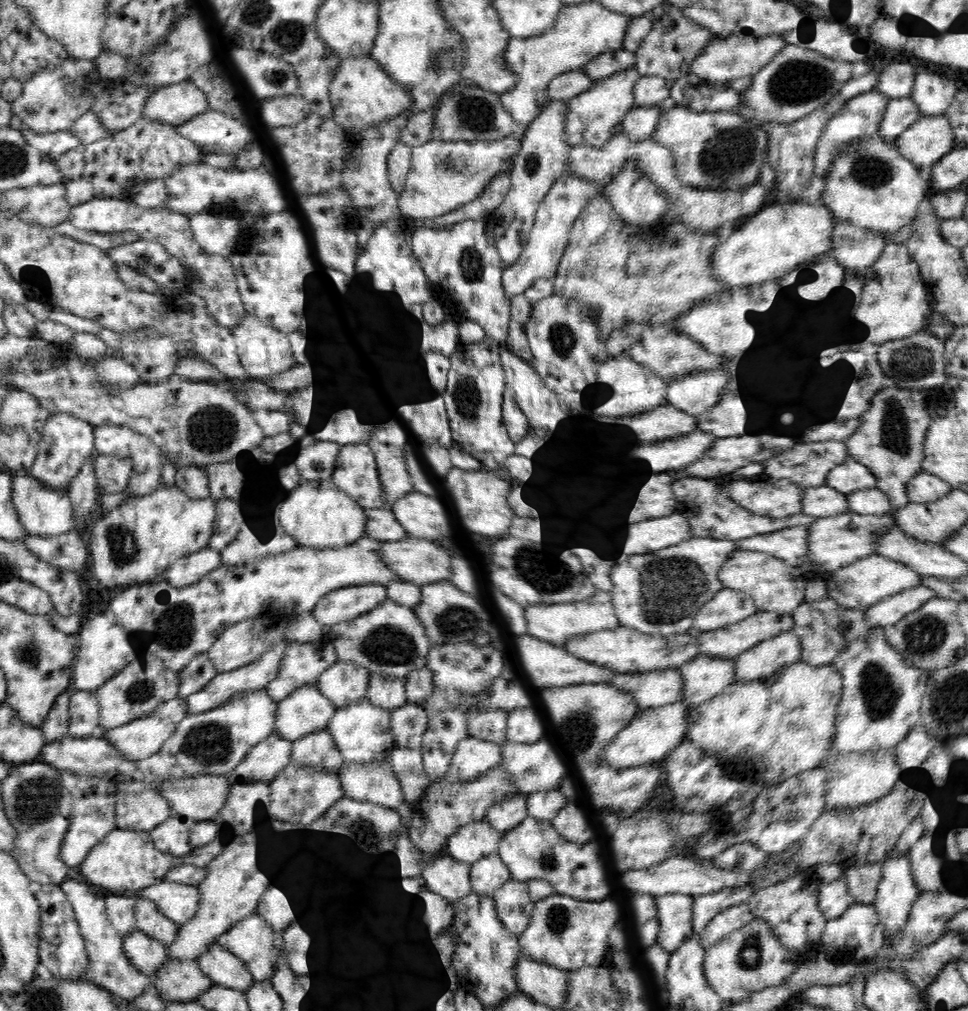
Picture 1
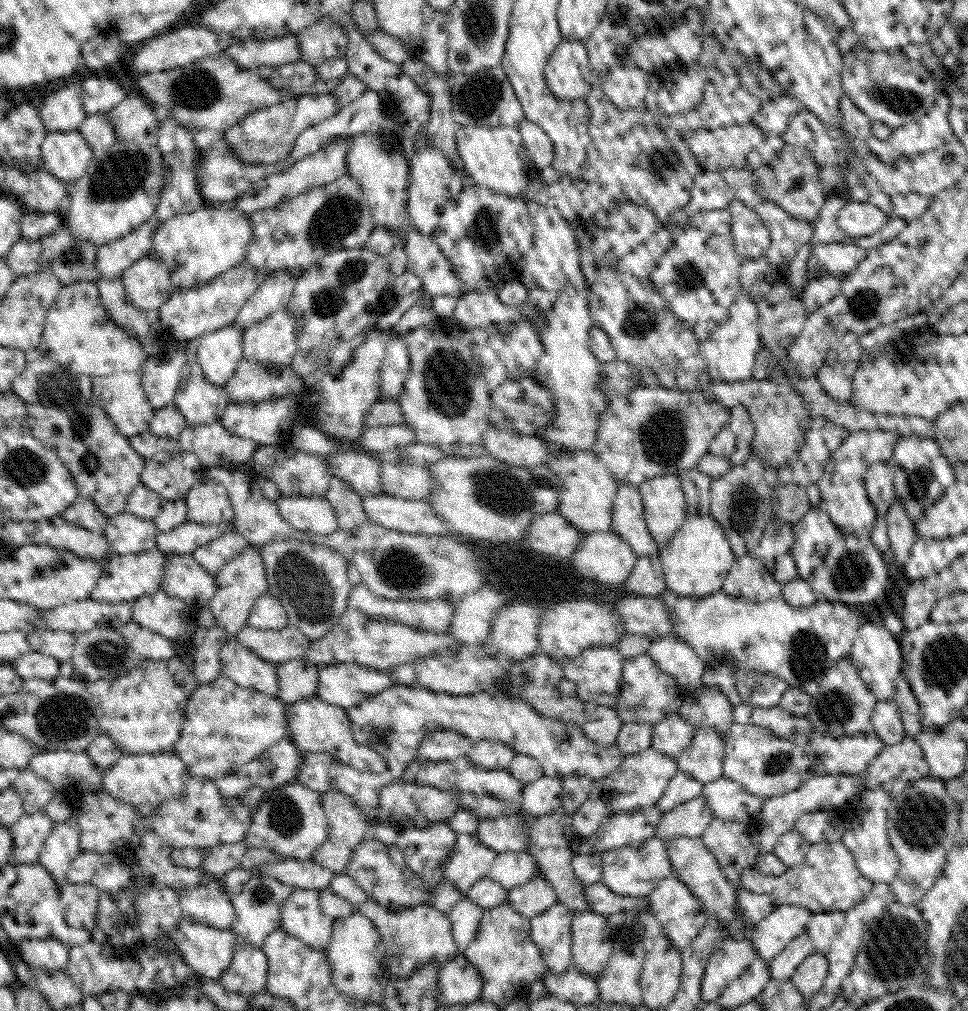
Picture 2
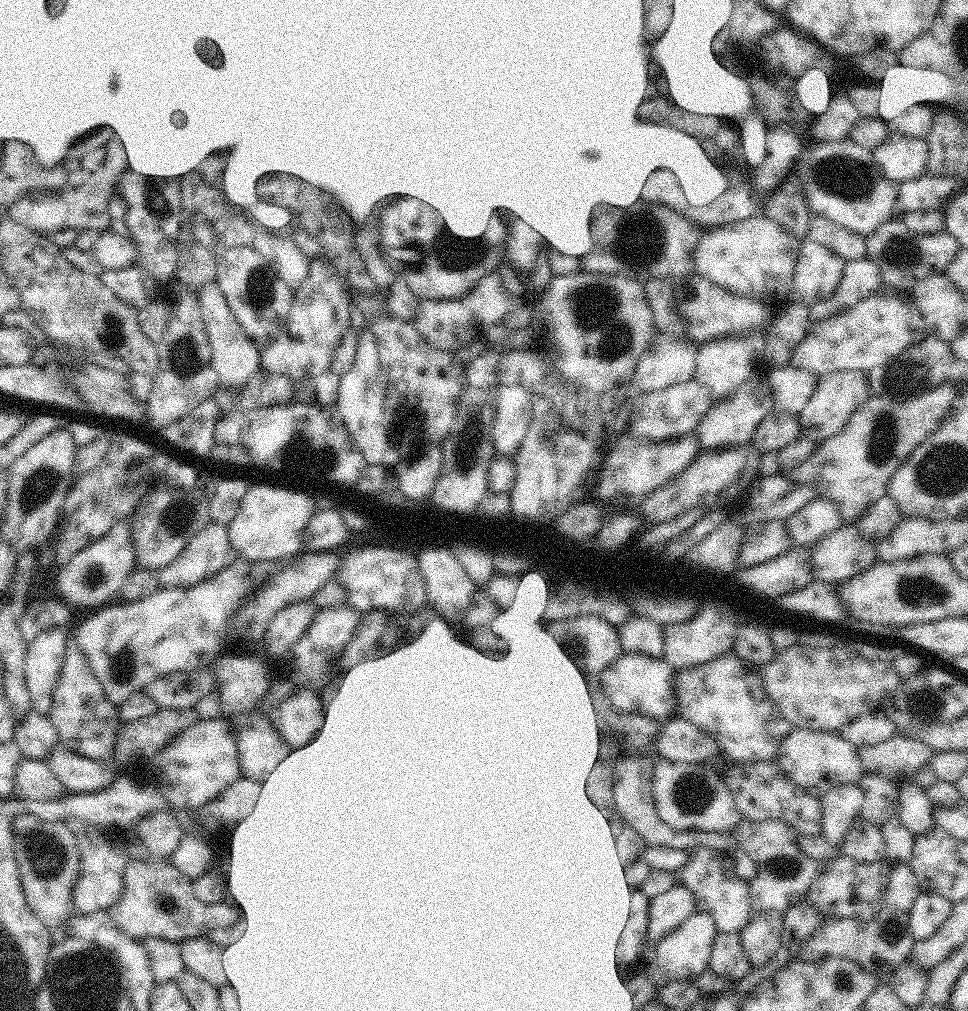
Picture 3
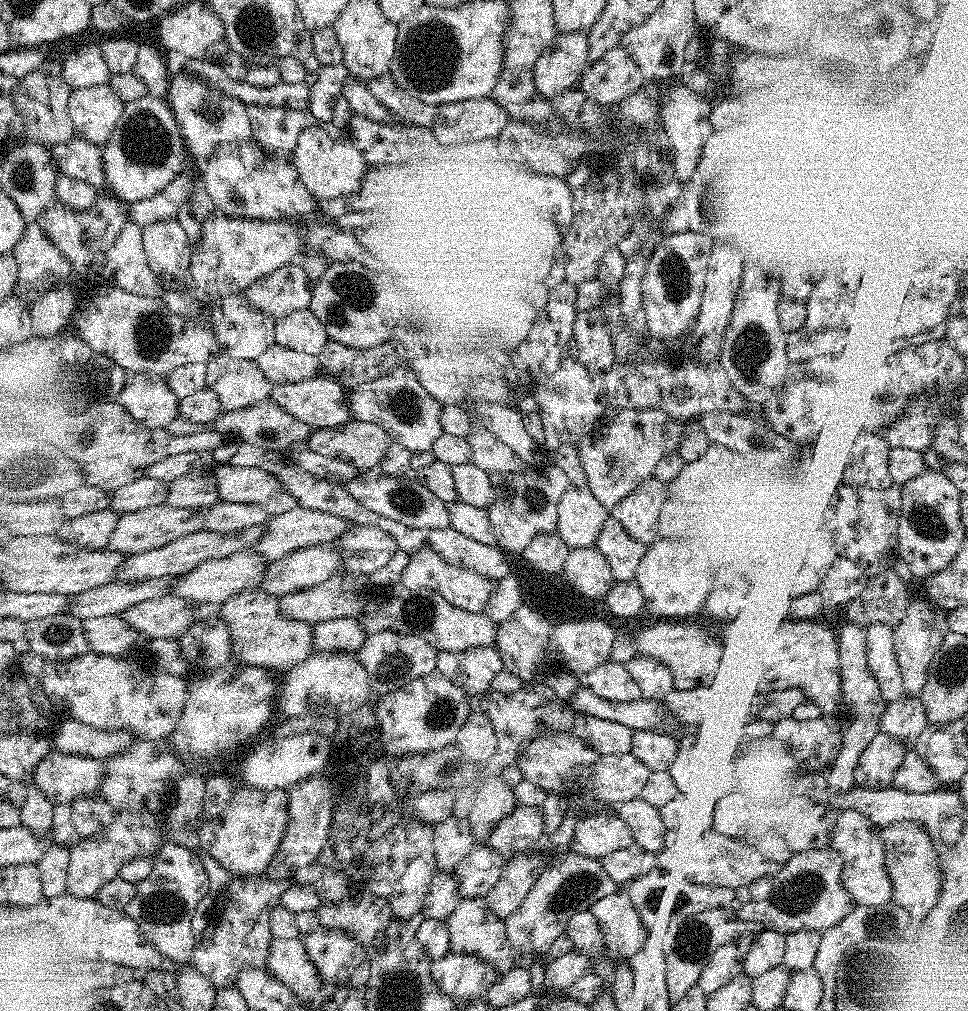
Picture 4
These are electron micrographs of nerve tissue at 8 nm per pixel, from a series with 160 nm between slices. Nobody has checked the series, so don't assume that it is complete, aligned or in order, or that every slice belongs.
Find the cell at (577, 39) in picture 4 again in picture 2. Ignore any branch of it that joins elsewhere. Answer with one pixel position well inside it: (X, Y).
(566, 74)

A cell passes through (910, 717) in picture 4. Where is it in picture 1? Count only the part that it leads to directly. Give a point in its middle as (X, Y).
(84, 713)

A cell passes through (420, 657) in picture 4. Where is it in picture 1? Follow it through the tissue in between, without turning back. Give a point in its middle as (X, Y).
(658, 688)

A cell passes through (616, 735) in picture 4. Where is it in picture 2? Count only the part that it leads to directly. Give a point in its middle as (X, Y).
(633, 738)

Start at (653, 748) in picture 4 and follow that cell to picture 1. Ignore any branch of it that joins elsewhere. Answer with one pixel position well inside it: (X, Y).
(347, 684)

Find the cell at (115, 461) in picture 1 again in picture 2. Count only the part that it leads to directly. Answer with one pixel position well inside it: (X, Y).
(879, 481)

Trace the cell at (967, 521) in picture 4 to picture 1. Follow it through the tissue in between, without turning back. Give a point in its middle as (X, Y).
(41, 511)

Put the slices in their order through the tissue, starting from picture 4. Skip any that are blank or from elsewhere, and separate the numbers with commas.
4, 3, 2, 1

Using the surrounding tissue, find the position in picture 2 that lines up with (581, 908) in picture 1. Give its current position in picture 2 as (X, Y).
(403, 919)

